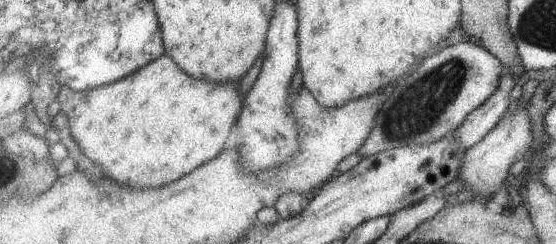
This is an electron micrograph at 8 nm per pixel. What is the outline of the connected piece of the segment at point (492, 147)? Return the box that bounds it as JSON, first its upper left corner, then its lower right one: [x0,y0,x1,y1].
[456,107,532,205]

